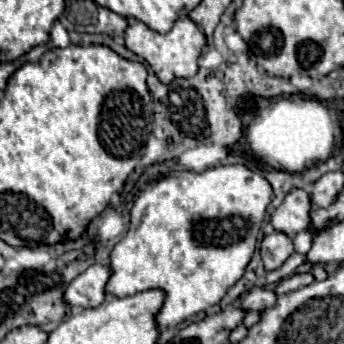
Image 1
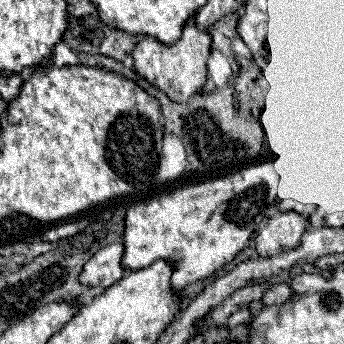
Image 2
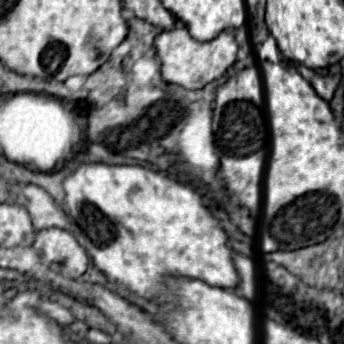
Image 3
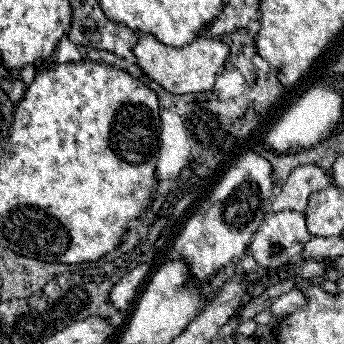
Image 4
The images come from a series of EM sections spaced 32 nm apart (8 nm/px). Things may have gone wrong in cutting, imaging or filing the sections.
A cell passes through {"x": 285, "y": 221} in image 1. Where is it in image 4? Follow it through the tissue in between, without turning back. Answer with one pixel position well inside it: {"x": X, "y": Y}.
{"x": 303, "y": 182}

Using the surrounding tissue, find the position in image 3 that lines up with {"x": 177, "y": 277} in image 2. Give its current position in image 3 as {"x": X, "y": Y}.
{"x": 177, "y": 298}

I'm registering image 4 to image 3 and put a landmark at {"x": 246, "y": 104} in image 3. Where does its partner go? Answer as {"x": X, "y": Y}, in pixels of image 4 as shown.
{"x": 129, "y": 107}

